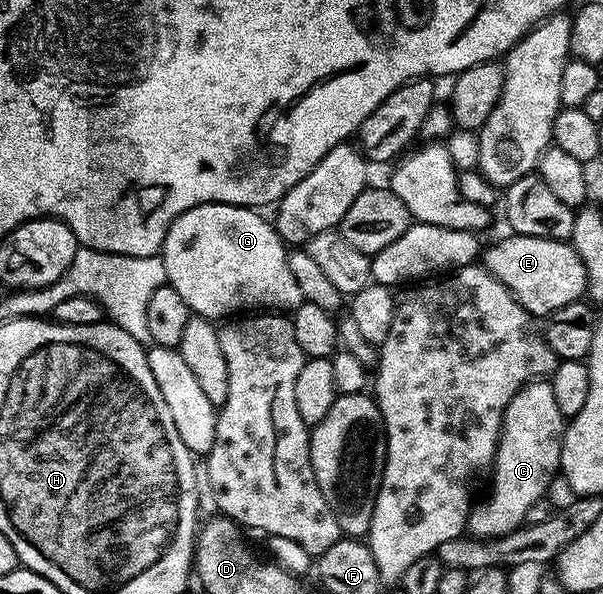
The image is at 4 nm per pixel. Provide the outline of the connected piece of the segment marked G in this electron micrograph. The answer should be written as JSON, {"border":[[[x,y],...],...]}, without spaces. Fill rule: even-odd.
{"border":[[[201,204],[170,223],[160,253],[166,283],[188,302],[193,315],[218,322],[247,310],[293,310],[303,303],[300,286],[296,286],[296,278],[292,278],[287,245],[273,223],[262,215],[261,211],[242,208],[238,204]]]}

